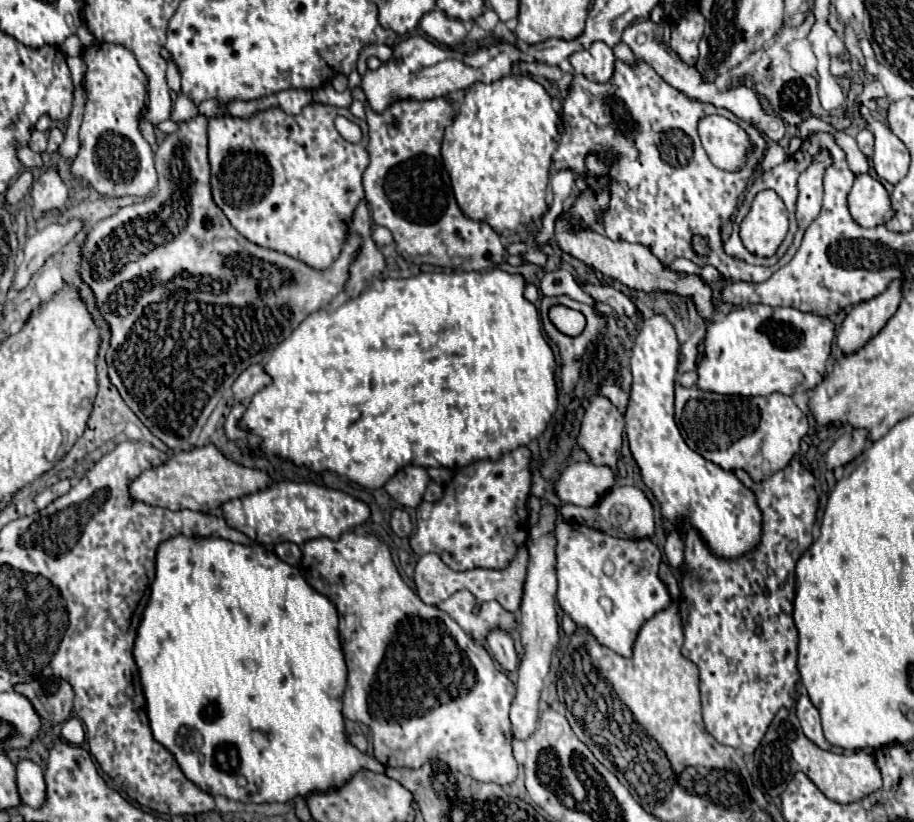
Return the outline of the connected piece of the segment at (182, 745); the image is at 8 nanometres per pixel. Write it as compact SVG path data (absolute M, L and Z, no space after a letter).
M172 537L158 547L156 555L156 579L152 583L152 595L144 609L142 623L138 627L134 643L134 659L140 669L140 679L146 695L146 713L154 739L166 747L180 765L186 779L196 787L202 787L208 795L228 797L240 803L272 803L294 801L298 795L328 793L350 781L354 773L368 767L376 773L385 773L386 767L374 756L360 753L346 735L346 723L342 715L342 695L346 689L346 663L338 635L338 611L336 605L316 589L312 589L298 569L280 561L274 553L266 553L262 545L240 545L220 537L206 537L206 541L194 541L188 537Z

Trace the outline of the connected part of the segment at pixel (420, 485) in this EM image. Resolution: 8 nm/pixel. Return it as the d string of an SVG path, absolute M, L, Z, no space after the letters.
M406 465L406 469L400 469L386 485L384 489L394 497L398 503L406 507L418 507L422 501L424 489L428 485L430 477L424 467L420 465Z

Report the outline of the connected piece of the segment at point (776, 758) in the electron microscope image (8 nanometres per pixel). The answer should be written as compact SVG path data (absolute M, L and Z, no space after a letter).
M780 709L768 727L760 747L754 753L754 771L752 777L760 781L764 795L778 805L780 795L786 791L788 783L796 773L804 773L828 799L838 803L854 803L862 797L878 791L882 787L880 773L874 765L874 755L870 751L854 751L850 755L836 755L832 751L822 751L814 745L800 727L798 717L792 709Z

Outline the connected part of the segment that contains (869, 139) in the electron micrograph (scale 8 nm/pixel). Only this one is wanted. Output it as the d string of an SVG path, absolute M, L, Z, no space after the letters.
M862 129L862 131L858 133L856 141L858 141L858 147L860 147L860 151L862 151L862 153L866 153L866 155L872 155L874 137L872 137L872 133L870 133L868 129Z

